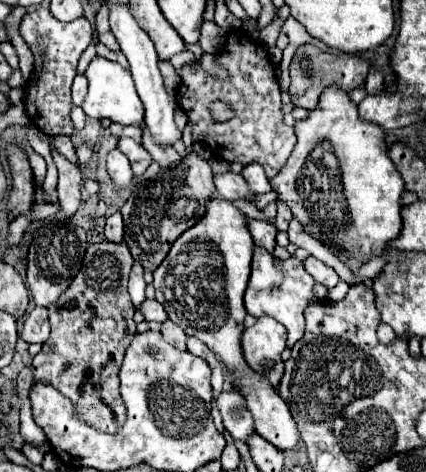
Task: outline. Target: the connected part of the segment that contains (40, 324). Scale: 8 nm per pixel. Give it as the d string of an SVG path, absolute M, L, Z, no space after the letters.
M34 307L34 311L24 321L20 337L26 343L44 343L48 339L48 333L50 333L48 311L44 307Z

